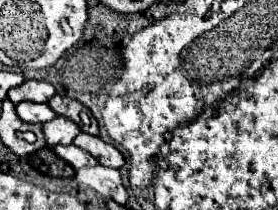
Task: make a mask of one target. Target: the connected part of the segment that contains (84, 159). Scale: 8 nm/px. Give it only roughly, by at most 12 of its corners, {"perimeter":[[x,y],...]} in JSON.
{"perimeter":[[57,145],[57,155],[73,167],[97,165],[97,159],[75,145]]}

